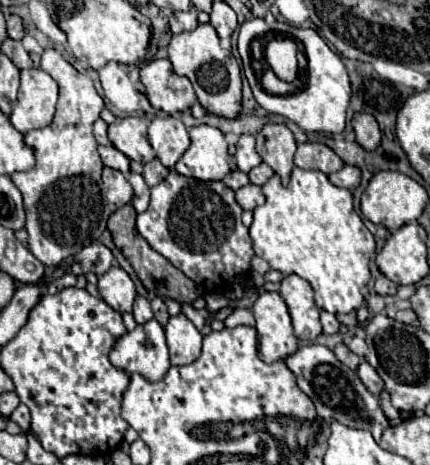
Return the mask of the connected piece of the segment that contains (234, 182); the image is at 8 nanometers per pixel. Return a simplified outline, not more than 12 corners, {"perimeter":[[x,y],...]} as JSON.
{"perimeter":[[230,172],[222,182],[232,190],[246,186],[248,174]]}

